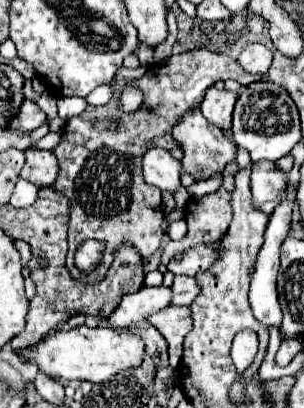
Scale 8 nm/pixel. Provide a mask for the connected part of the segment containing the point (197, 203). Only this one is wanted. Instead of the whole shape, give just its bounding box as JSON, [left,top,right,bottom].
[162,164,238,264]

